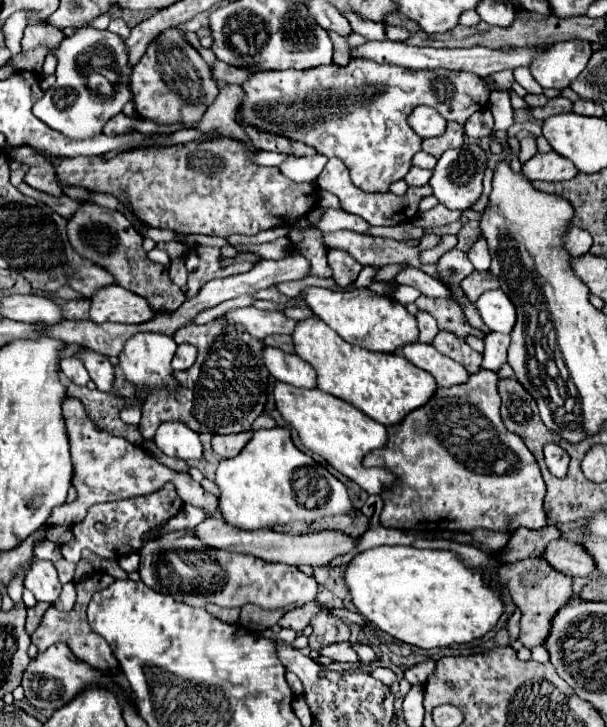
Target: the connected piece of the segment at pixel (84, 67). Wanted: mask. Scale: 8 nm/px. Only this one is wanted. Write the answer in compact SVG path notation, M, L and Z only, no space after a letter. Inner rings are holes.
M80 28L76 30L74 36L68 36L58 48L50 52L56 56L58 66L56 66L56 84L44 92L44 96L34 104L32 112L38 120L48 124L52 130L62 132L66 138L72 140L86 140L102 132L104 124L122 112L124 104L132 100L130 92L130 72L132 64L128 62L126 56L126 44L124 38L108 32L108 30L96 30L96 28ZM94 54L100 56L110 56L114 60L114 70L118 72L118 82L114 84L114 96L98 96L90 90L88 86L88 76L90 76L90 60Z

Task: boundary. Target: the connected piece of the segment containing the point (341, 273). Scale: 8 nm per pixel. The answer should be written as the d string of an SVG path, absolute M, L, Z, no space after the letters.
M328 250L328 264L332 268L332 278L336 280L338 286L346 288L350 282L354 282L358 278L358 272L362 270L362 266L344 250Z

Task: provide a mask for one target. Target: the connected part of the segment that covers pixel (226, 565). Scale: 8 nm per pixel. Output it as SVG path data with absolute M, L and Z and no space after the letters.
M182 530L182 532L172 532L162 538L156 538L154 542L146 544L140 550L140 576L146 586L160 594L170 594L178 602L186 602L190 606L204 608L206 604L218 604L224 608L240 608L244 604L256 604L264 610L282 610L290 606L304 606L306 602L316 600L318 594L318 582L314 576L304 574L296 566L286 566L280 562L264 562L256 556L250 554L232 554L232 552L222 552L216 548L210 548L202 544L192 530Z

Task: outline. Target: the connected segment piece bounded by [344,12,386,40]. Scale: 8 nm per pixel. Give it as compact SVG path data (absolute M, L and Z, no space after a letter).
M346 12L344 16L348 18L352 30L362 34L366 40L386 40L386 28L384 28L382 22L372 22L372 20L360 18L354 12Z

